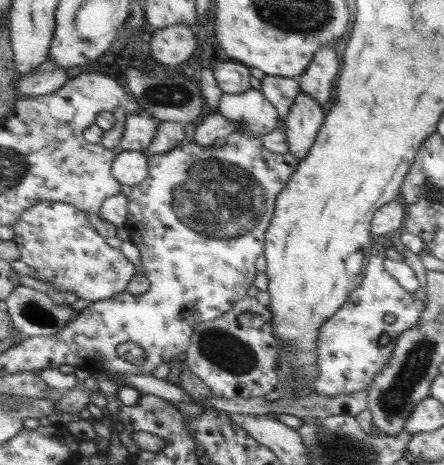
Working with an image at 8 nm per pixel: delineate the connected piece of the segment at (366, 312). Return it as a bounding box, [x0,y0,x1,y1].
[314,243,423,397]

